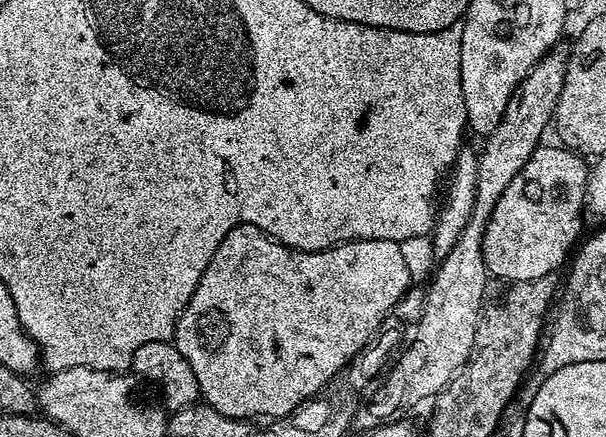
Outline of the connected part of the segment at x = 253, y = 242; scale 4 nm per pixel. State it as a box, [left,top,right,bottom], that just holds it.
[171,224,411,420]

